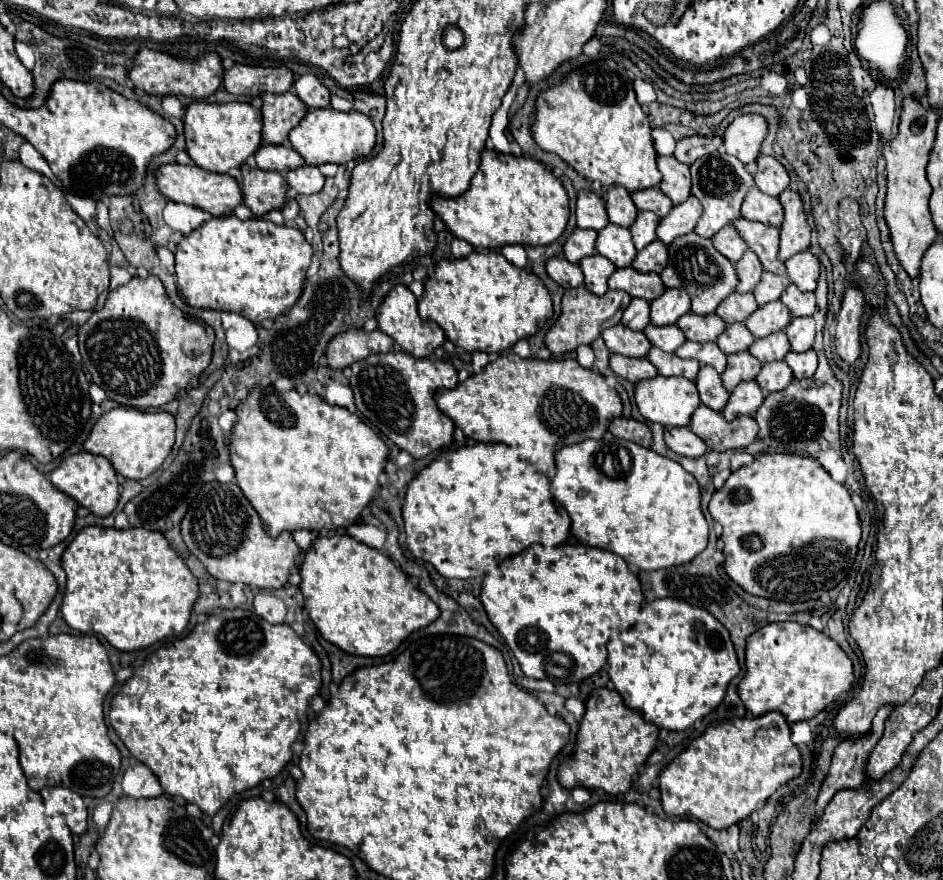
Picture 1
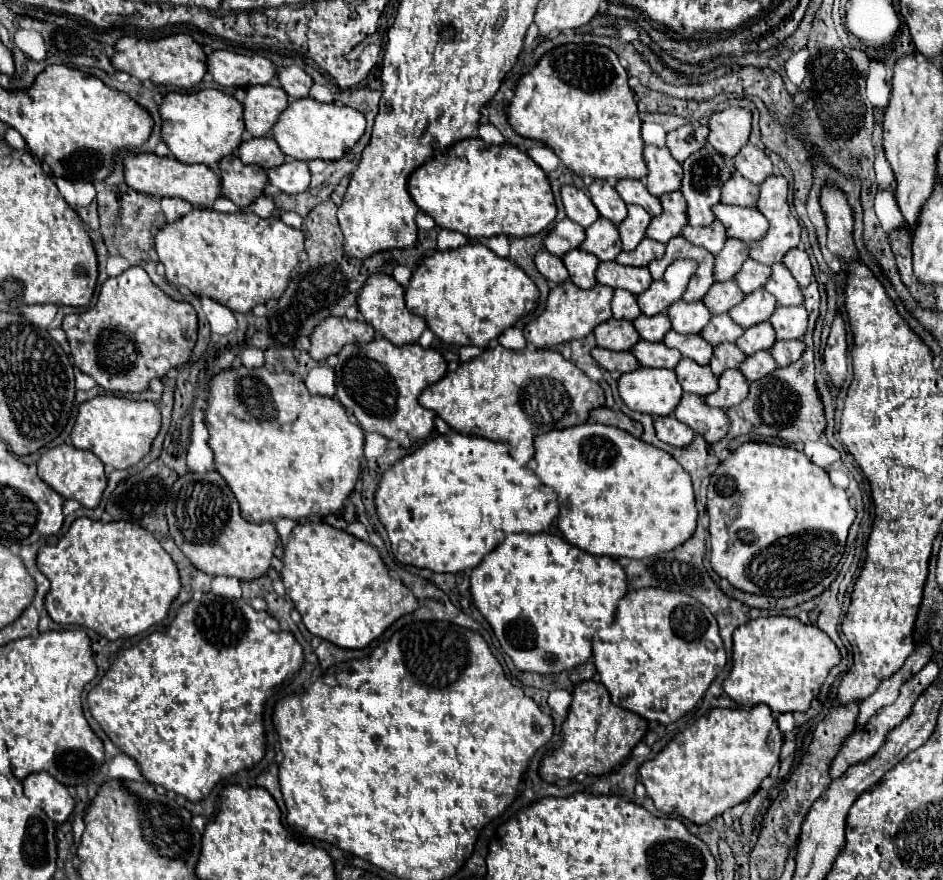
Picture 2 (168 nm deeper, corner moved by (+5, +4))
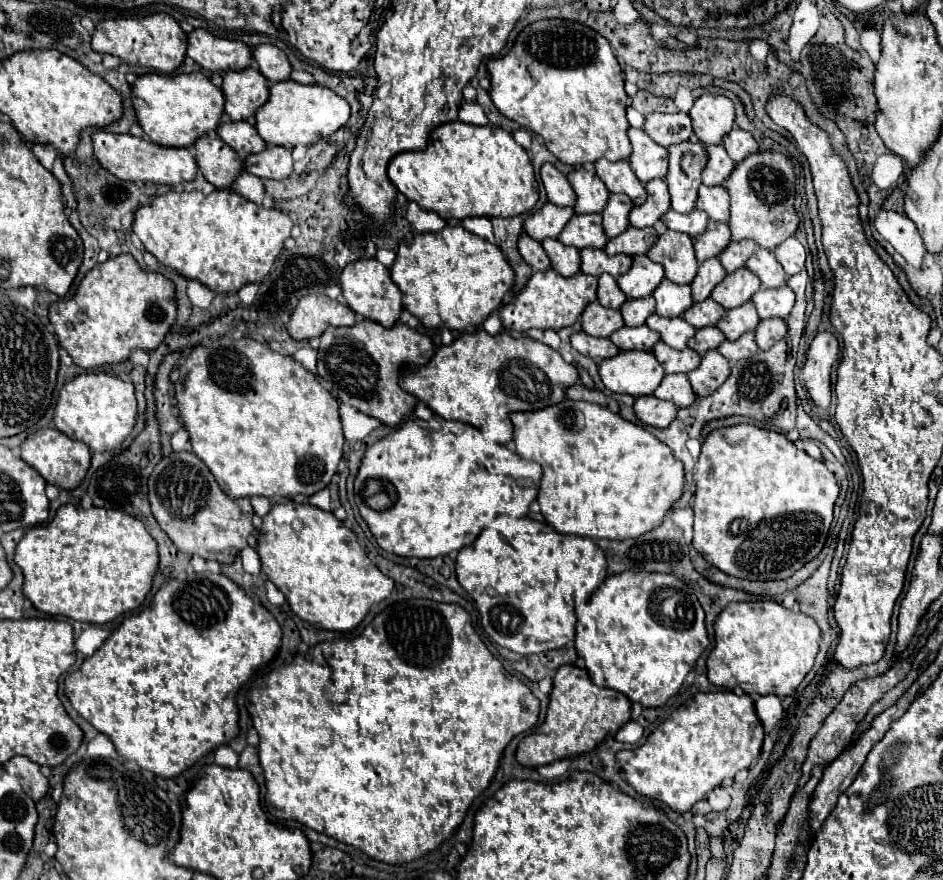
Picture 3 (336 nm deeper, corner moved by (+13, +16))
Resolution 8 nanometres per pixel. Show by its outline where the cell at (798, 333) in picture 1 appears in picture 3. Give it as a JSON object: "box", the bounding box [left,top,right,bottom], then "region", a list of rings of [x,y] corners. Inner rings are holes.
{"box":[752,286,794,318],"region":[[[788,286],[760,288],[752,302],[760,318],[786,318],[794,306],[794,292]]]}

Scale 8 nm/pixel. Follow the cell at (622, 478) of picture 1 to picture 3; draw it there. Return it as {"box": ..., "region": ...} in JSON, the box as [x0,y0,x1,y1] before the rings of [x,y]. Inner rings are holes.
{"box":[510,398,684,540],"region":[[[564,398],[562,402],[542,408],[540,412],[512,412],[510,416],[514,424],[516,454],[542,466],[542,480],[536,498],[540,512],[546,522],[562,534],[578,534],[592,540],[638,538],[660,526],[666,512],[682,496],[684,468],[682,462],[672,456],[670,448],[642,426],[624,420],[604,406]],[[566,414],[572,414],[570,426],[562,420]]]}

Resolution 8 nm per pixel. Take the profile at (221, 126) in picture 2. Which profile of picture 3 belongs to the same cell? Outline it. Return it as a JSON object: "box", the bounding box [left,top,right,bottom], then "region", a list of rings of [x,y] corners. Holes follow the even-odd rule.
{"box":[132,72,224,148],"region":[[[202,72],[138,76],[132,84],[132,106],[144,134],[160,146],[188,148],[196,138],[214,130],[224,116],[224,94]]]}

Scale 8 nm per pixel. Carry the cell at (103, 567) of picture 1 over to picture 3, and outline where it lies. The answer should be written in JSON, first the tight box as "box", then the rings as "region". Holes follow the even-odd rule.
{"box":[14,504,158,624],"region":[[[66,504],[60,506],[54,520],[30,528],[18,542],[14,552],[14,562],[24,574],[24,596],[44,614],[66,616],[78,622],[106,624],[116,616],[136,610],[152,586],[152,576],[158,568],[158,548],[154,538],[146,532],[144,524],[134,516],[92,506],[84,510],[82,506]]]}

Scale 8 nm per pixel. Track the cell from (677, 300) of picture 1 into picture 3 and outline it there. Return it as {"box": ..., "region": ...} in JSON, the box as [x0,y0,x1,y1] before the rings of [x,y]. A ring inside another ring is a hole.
{"box":[616,254,664,298],"region":[[[638,254],[632,256],[630,270],[618,276],[616,282],[628,298],[642,298],[642,296],[650,296],[654,288],[662,282],[662,278],[664,278],[662,264],[652,262],[646,254]]]}

